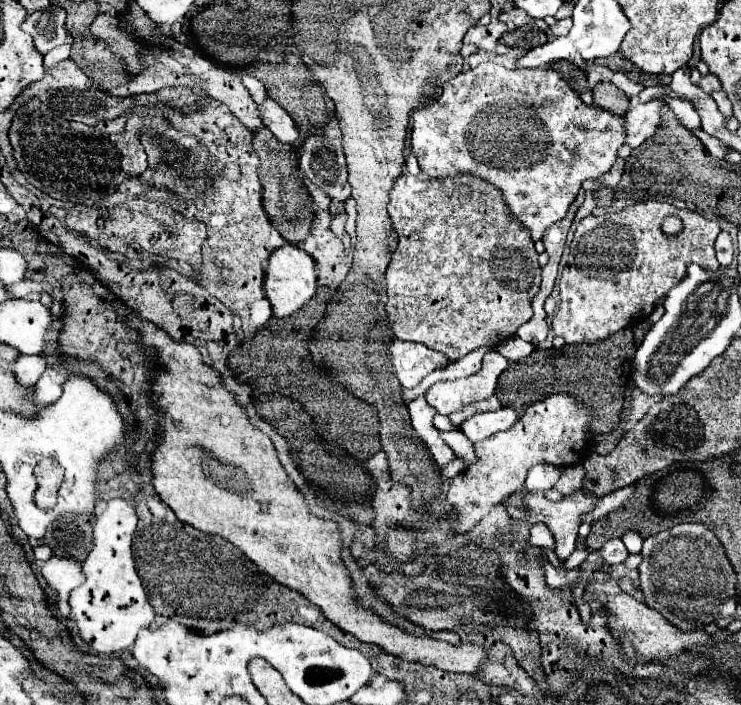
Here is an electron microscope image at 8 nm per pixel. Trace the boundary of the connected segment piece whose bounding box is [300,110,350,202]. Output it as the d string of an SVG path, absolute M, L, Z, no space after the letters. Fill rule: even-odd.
M332 110L332 116L330 116L330 122L326 124L326 128L322 128L322 132L316 132L304 140L302 154L300 154L300 170L312 184L322 188L332 200L344 202L350 198L350 184L348 184L348 174L346 174L344 152L340 146L340 136L342 134L338 128L338 120Z

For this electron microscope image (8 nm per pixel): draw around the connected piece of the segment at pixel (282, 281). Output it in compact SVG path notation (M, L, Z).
M284 244L284 246L276 248L270 254L262 286L264 286L266 298L270 300L270 308L272 308L274 316L286 318L286 316L294 314L298 308L302 308L316 294L316 268L314 268L314 260L304 250L300 250L298 246Z

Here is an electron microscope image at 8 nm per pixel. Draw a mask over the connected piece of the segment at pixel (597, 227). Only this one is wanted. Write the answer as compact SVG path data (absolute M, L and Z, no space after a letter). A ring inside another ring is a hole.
M658 200L638 202L616 214L584 218L574 232L568 264L562 270L562 280L560 280L562 302L560 302L558 312L552 318L554 334L564 336L566 344L580 344L580 342L592 344L592 342L604 340L606 336L622 328L632 328L644 322L652 314L654 306L668 294L668 290L686 276L688 264L694 262L700 268L712 270L712 272L720 268L714 256L714 240L718 234L720 234L718 222L708 220L688 208L676 208L674 204L658 202ZM666 216L680 216L684 222L684 230L676 238L668 238L660 230L660 224Z

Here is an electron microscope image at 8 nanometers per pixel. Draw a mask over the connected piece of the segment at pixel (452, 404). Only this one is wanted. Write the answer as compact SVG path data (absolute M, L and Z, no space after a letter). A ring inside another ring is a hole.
M490 350L484 360L482 368L462 380L442 380L436 382L426 390L426 402L436 408L440 414L448 416L466 404L490 398L494 394L498 376L508 366L508 360L498 354L496 350Z

